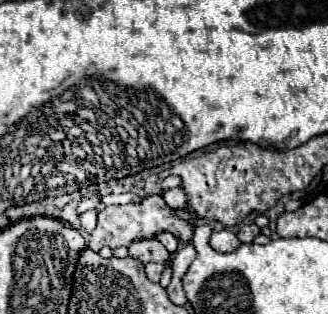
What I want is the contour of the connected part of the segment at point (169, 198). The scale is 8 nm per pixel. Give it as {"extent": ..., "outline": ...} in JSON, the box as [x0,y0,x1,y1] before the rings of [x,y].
{"extent":[160,188,188,212],"outline":[[[172,188],[172,190],[162,190],[160,196],[164,198],[164,202],[174,208],[174,210],[184,210],[188,212],[188,200],[186,200],[186,192],[182,192],[182,188]]]}

